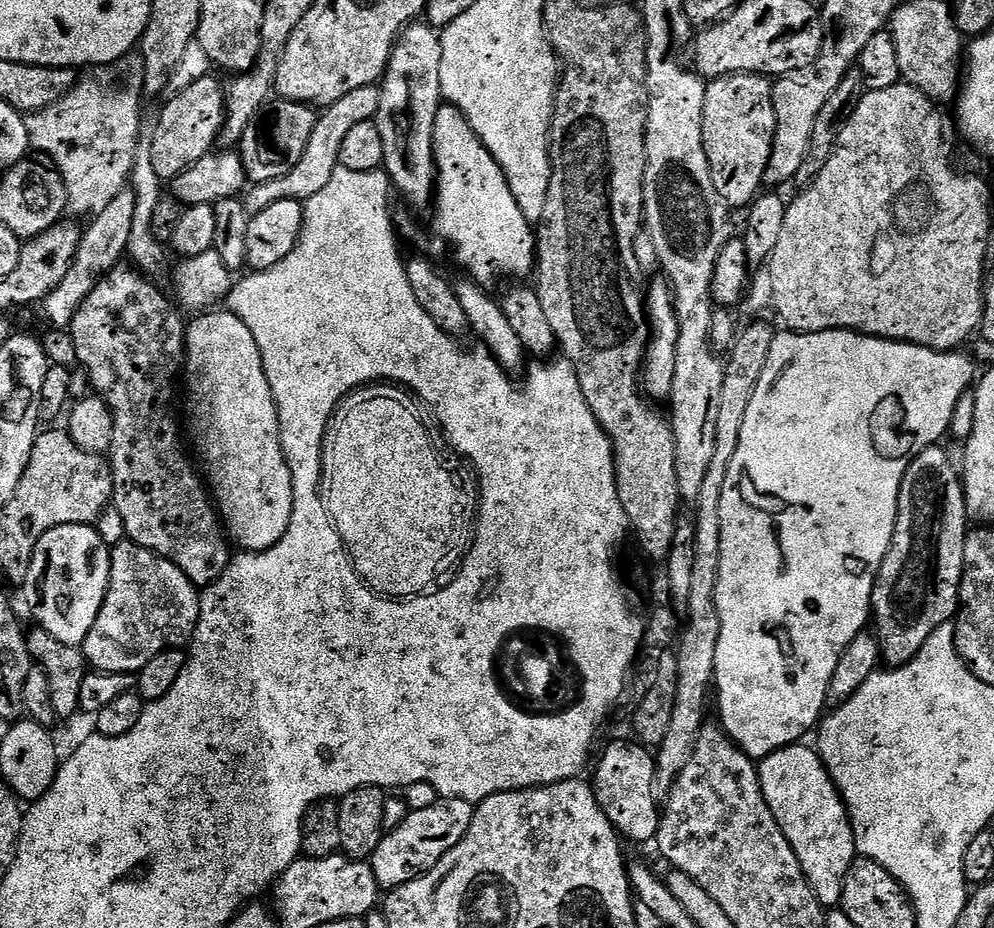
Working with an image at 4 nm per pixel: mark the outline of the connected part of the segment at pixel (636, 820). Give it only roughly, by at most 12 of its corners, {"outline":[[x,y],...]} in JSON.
{"outline":[[614,741],[594,787],[621,837],[659,837],[656,757]]}

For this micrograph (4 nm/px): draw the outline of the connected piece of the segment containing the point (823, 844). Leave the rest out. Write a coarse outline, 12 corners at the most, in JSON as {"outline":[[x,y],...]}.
{"outline":[[807,743],[769,751],[760,780],[821,900],[858,858],[840,787]]}

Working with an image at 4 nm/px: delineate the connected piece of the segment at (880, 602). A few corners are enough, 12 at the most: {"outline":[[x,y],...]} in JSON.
{"outline":[[941,446],[906,470],[872,610],[897,665],[957,615],[970,513]]}

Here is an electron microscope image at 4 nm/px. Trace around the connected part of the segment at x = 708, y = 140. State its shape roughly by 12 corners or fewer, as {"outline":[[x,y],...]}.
{"outline":[[707,81],[704,145],[729,205],[751,205],[776,137],[773,81]]}

